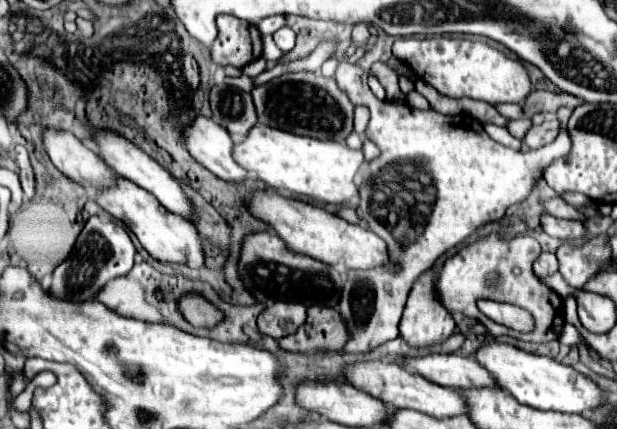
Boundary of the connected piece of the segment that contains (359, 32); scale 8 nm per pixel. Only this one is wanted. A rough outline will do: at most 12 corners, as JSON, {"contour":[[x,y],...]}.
{"contour":[[364,23],[352,29],[352,45],[346,55],[353,55],[357,48],[366,45],[371,34]]}

